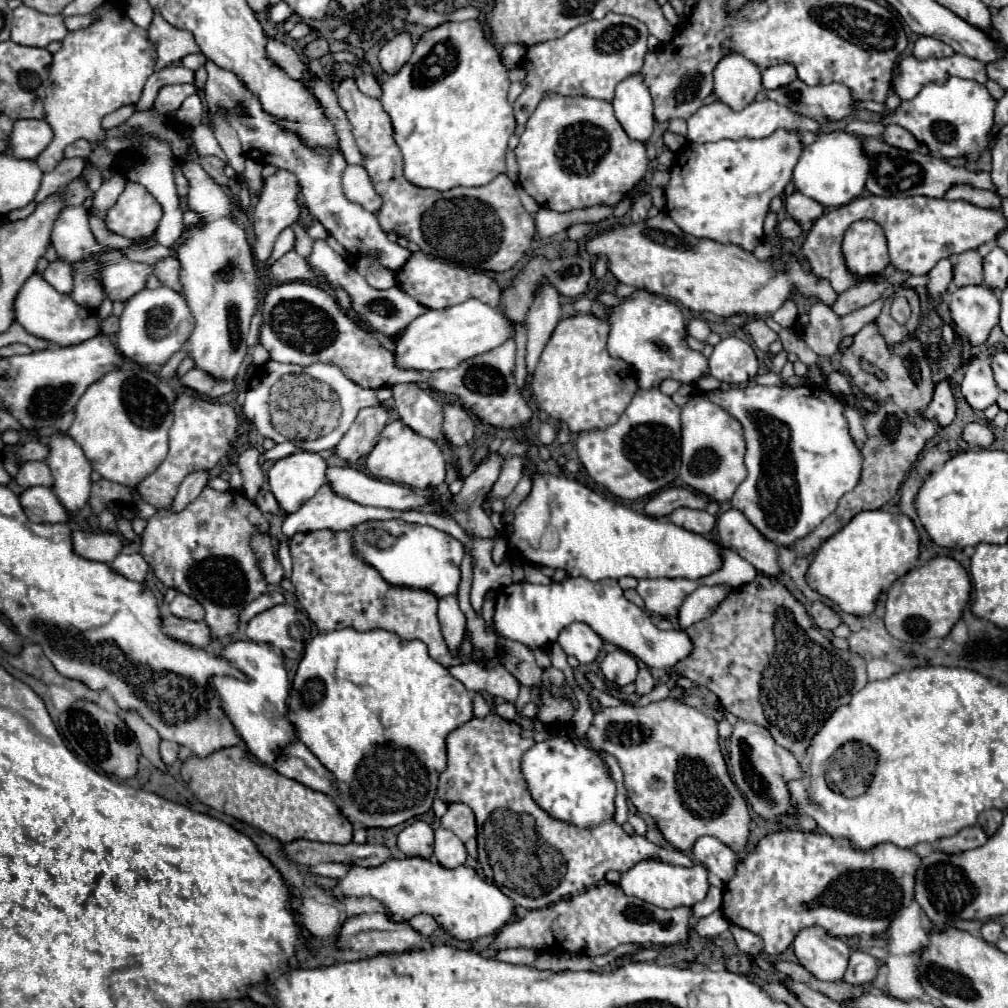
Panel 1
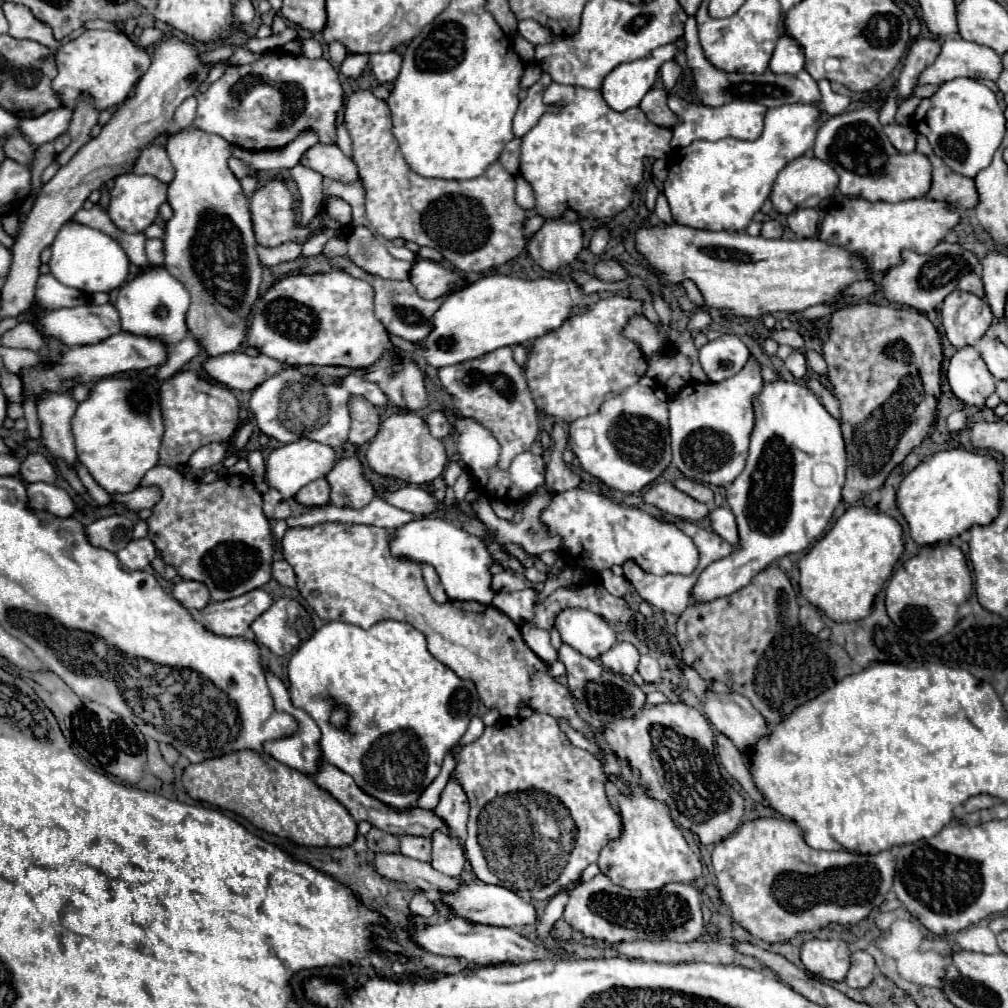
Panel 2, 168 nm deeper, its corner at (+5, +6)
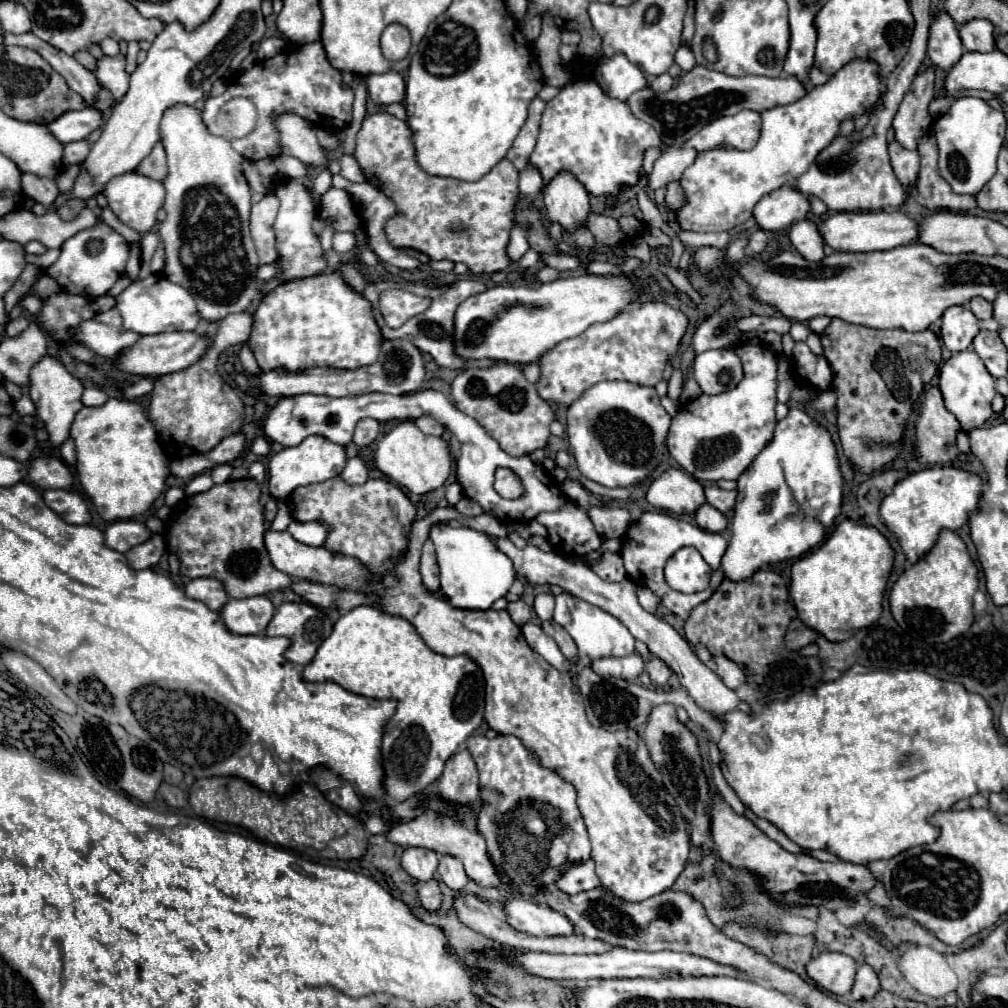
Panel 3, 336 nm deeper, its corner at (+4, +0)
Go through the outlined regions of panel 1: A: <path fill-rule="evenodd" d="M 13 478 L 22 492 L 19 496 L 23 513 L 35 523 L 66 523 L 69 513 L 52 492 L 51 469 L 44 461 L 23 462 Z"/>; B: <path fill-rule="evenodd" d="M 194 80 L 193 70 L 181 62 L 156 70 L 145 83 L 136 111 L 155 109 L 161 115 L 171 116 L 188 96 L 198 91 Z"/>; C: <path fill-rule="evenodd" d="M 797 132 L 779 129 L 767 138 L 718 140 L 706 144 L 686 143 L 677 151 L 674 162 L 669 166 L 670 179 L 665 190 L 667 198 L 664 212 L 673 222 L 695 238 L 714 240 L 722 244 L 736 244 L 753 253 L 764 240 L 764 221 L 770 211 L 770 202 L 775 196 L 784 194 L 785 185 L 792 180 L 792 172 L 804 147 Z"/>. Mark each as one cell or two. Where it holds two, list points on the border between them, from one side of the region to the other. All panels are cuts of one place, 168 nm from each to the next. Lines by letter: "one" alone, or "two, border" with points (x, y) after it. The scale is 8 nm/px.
A: two, border (51, 488), (35, 485), (22, 490)
B: two, border (192, 83), (184, 82), (166, 85), (154, 99), (153, 108)
C: one

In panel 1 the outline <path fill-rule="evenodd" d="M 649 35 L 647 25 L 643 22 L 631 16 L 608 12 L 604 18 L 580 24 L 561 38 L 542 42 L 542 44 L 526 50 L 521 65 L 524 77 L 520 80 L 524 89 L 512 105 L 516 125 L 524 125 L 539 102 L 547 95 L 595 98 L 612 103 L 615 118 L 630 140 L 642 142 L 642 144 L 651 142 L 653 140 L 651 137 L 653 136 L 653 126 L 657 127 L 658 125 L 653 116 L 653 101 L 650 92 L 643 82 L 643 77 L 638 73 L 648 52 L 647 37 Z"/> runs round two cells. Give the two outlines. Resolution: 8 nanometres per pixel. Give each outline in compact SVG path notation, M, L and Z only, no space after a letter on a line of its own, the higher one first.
M608 12L604 18L580 24L561 38L542 42L542 44L526 50L521 65L524 77L520 80L524 89L512 105L516 125L524 125L539 102L547 95L595 98L612 103L617 84L632 74L638 74L639 69L643 66L645 55L648 52L647 37L649 35L647 25L643 22L631 16Z
M639 73L617 84L612 106L615 118L630 140L642 144L653 140L653 126L658 126L653 116L653 101Z

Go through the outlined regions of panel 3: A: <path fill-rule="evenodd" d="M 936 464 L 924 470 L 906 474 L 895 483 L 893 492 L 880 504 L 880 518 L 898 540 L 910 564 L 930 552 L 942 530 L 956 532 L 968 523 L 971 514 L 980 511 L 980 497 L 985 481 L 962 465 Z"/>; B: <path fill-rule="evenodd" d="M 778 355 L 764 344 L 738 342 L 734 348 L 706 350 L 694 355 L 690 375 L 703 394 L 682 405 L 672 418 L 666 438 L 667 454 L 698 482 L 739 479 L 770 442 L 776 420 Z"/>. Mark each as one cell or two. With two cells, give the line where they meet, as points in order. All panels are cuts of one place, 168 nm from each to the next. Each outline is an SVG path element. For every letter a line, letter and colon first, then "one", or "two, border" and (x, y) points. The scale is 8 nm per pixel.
A: one
B: two, border (734, 348), (742, 363), (743, 375), (740, 380), (734, 386), (719, 393), (703, 393)

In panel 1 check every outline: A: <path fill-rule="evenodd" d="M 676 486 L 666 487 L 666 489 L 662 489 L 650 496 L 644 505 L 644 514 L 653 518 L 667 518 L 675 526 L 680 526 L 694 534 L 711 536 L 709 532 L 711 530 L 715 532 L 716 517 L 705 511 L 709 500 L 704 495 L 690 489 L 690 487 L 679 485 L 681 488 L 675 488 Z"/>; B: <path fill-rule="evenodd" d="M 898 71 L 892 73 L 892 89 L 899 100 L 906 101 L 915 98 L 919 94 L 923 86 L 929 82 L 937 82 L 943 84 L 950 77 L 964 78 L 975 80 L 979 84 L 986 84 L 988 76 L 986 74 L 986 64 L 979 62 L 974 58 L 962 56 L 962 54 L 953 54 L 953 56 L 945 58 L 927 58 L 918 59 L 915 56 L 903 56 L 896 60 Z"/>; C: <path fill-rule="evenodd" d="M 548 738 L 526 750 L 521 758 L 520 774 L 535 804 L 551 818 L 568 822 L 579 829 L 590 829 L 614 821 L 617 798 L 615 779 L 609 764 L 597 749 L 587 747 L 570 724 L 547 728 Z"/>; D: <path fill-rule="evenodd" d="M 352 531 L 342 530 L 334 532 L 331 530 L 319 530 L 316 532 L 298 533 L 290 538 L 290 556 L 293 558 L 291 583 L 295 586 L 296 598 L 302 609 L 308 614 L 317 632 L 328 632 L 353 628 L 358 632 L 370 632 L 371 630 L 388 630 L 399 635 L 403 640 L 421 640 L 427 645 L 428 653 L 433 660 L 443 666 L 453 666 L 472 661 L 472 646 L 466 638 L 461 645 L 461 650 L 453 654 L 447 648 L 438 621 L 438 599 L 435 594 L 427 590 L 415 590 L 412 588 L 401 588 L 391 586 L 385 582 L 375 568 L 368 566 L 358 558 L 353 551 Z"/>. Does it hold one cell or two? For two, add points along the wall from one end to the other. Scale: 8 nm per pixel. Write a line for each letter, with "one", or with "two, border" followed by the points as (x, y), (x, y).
A: two, border (704, 510), (677, 507), (666, 517)
B: one
C: one
D: one

